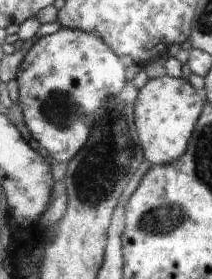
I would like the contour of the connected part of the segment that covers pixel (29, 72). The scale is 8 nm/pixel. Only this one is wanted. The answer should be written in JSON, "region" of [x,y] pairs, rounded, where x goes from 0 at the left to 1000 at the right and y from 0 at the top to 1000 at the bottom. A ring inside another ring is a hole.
{"region":[[[288,97],[259,118],[179,140],[104,211],[80,258],[90,369],[142,495],[264,577],[325,581],[406,520],[429,434],[495,348],[552,341],[585,319],[585,233],[552,186],[443,118]]]}

